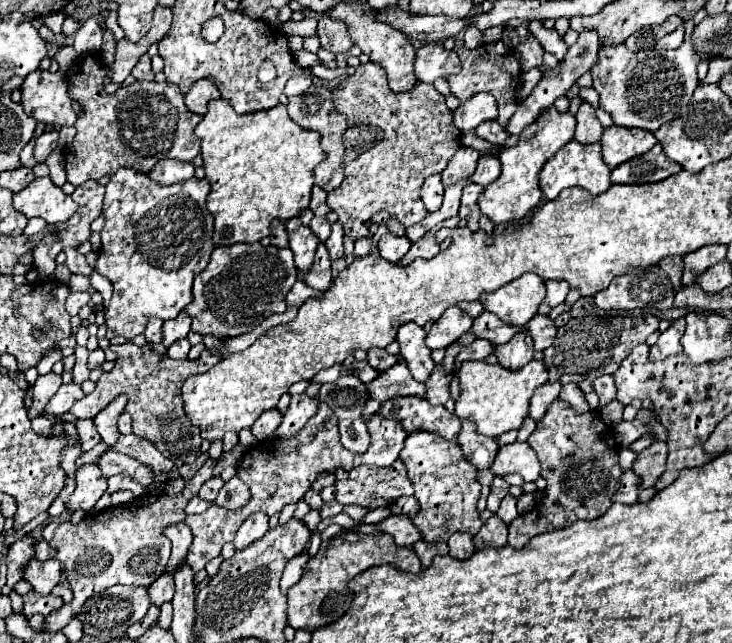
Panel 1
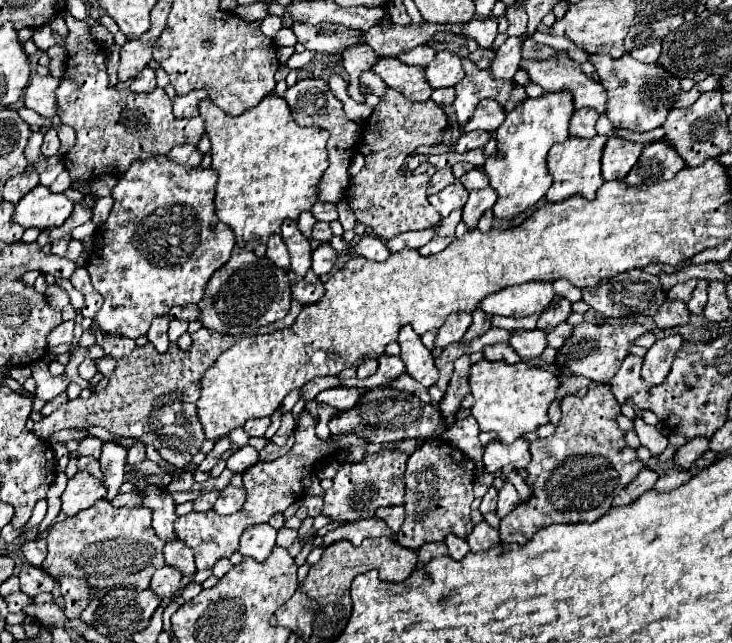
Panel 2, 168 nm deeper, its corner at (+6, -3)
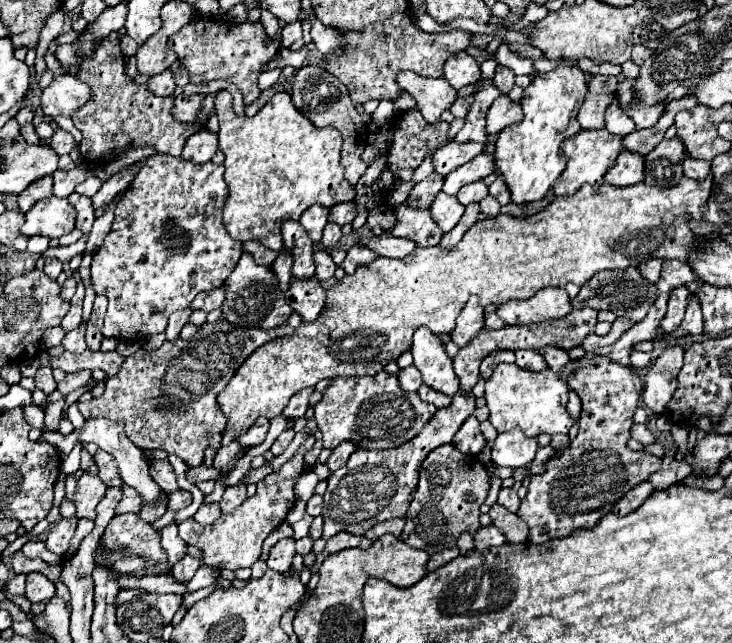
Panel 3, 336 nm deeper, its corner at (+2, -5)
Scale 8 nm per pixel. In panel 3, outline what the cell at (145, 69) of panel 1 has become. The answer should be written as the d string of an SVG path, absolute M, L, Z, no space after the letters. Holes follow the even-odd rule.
M166 69L166 71L162 71L162 73L154 75L154 77L150 77L148 87L150 87L150 91L152 91L154 95L160 95L160 97L170 97L170 95L174 95L176 83L174 83L174 77L172 77L170 69Z

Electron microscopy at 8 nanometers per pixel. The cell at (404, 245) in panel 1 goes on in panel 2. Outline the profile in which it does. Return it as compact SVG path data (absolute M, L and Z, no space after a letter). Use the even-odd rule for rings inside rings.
M364 235L360 241L356 241L356 245L352 245L350 253L362 255L362 257L372 259L372 261L386 261L390 255L390 249L386 247L386 241L372 237L372 235Z

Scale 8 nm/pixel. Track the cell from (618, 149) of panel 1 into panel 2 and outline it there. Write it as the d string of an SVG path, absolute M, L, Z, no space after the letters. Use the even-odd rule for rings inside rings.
M608 137L602 153L602 177L606 181L622 181L638 161L642 149L642 143L632 143L622 137Z

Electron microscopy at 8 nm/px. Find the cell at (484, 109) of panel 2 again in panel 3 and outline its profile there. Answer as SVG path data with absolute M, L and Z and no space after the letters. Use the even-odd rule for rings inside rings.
M500 95L490 111L488 111L488 117L486 117L486 131L490 135L498 135L502 129L510 127L510 125L516 125L524 119L524 113L522 113L522 107L520 103L514 103L508 95Z

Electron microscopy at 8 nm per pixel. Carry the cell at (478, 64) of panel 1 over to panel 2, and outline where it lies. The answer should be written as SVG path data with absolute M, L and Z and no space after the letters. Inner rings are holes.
M468 57L462 59L462 67L464 67L464 79L454 87L456 91L456 99L454 99L454 109L456 109L456 117L458 123L464 125L464 121L468 121L468 117L472 115L472 109L486 97L496 99L500 105L504 105L514 89L512 81L502 81L502 79L494 79L490 69L480 69L478 65L474 65Z

